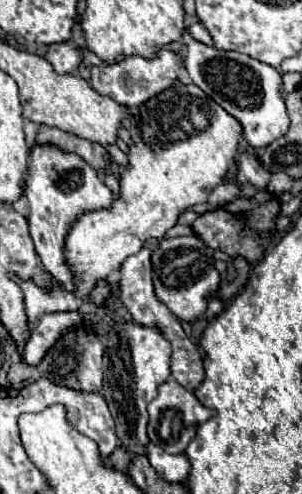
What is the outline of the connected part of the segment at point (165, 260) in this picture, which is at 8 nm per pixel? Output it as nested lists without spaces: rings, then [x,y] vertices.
[[[196,235],[164,239],[152,253],[152,281],[158,301],[162,301],[178,319],[196,321],[204,315],[208,301],[218,291],[220,273],[214,267],[214,249]]]

